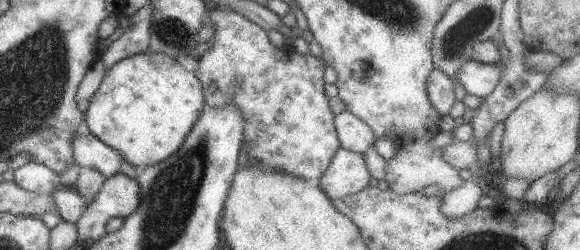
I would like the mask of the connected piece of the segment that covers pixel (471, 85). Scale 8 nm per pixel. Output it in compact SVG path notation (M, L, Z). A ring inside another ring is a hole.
M465 61L456 71L455 80L466 95L484 99L498 88L502 65L484 65L475 61Z

